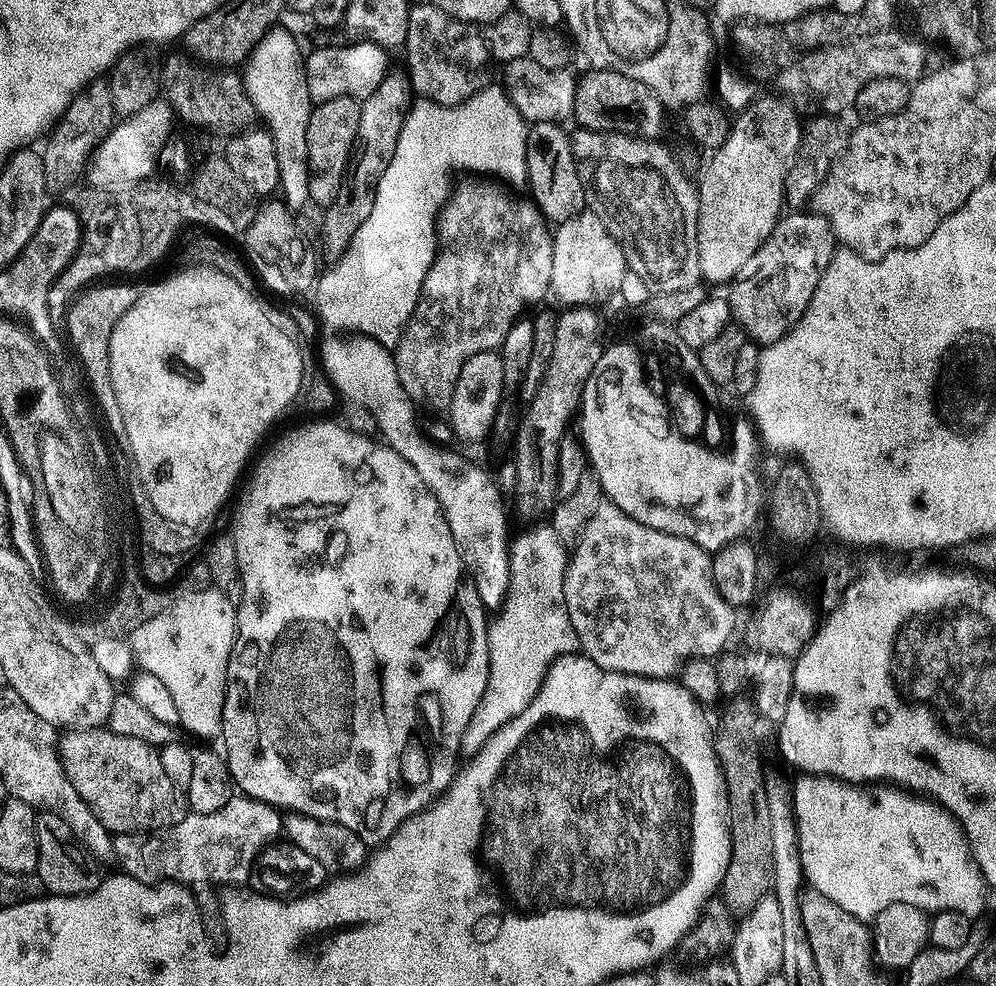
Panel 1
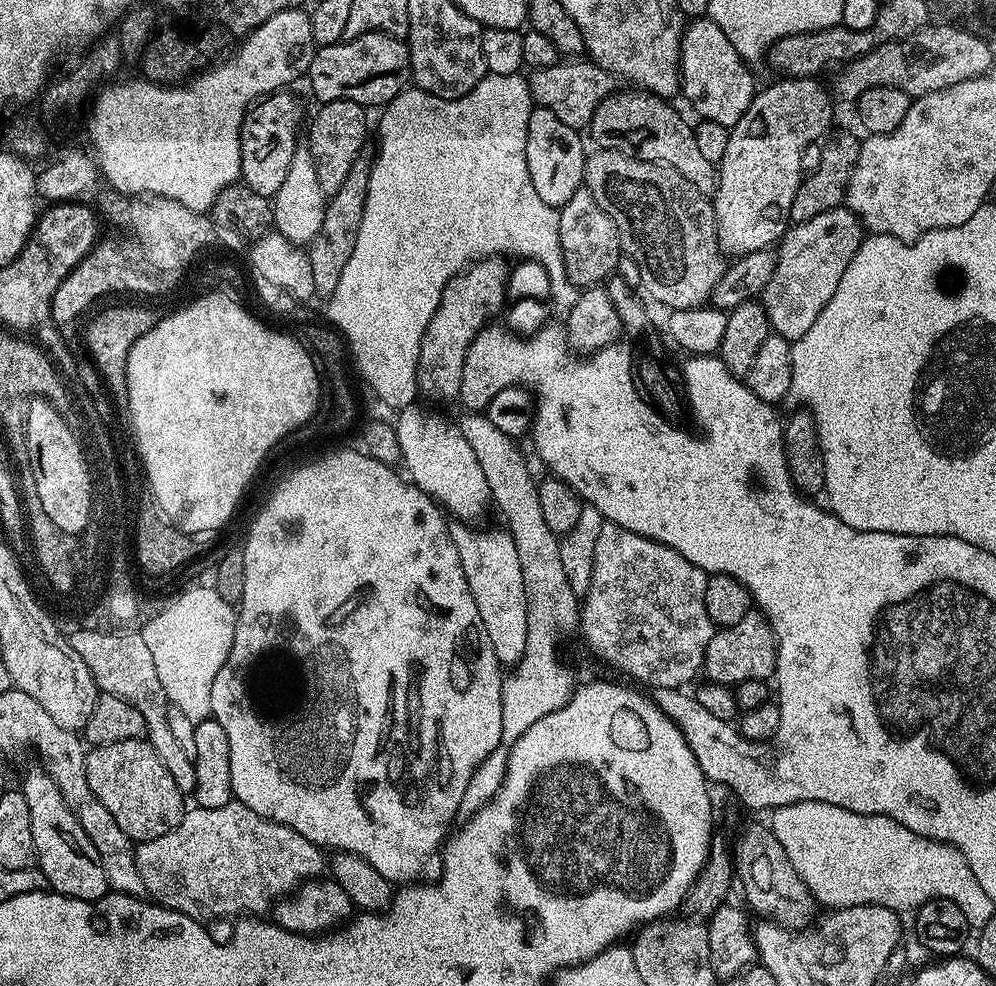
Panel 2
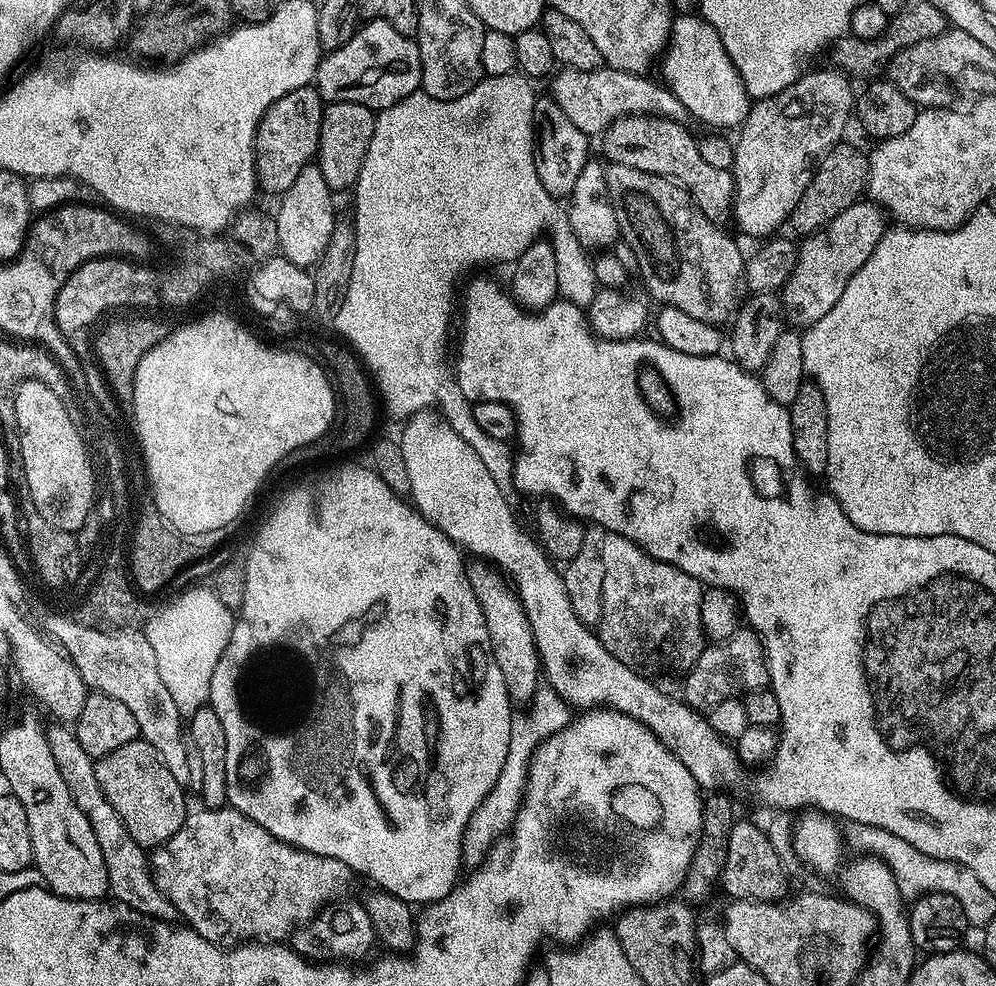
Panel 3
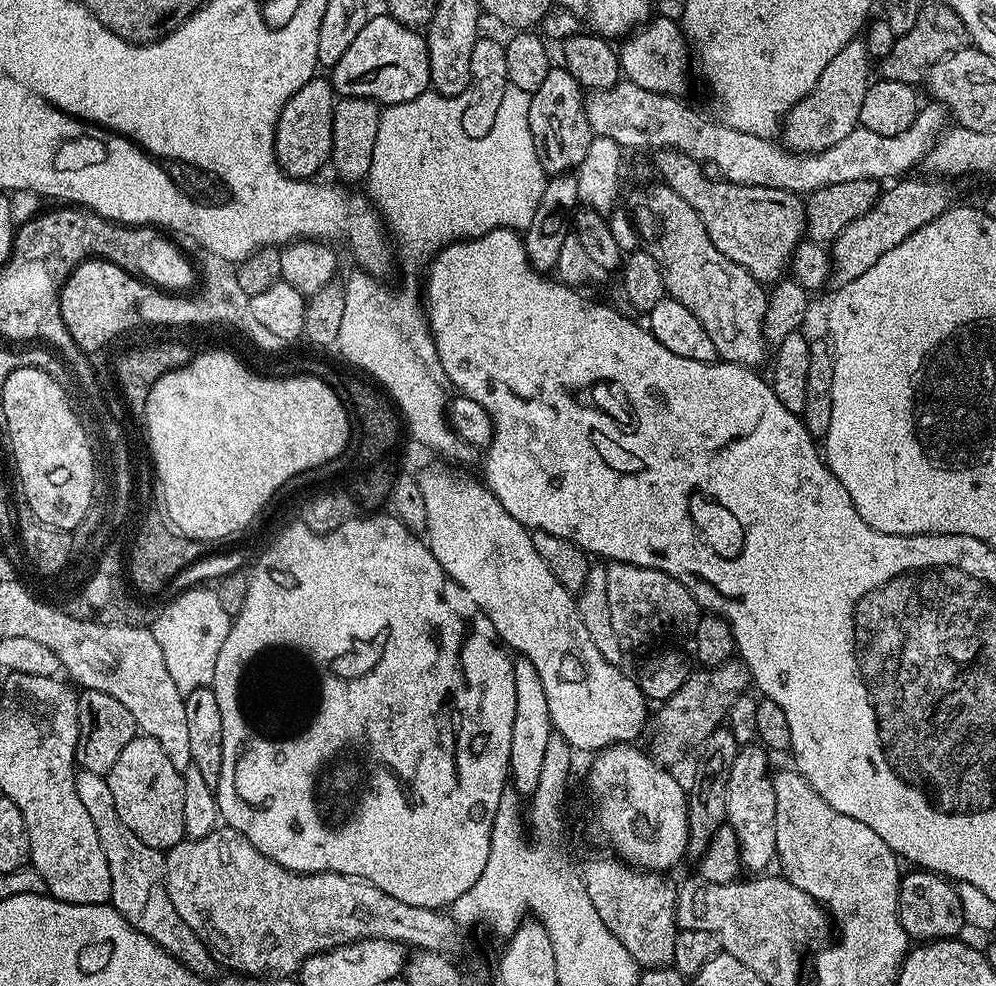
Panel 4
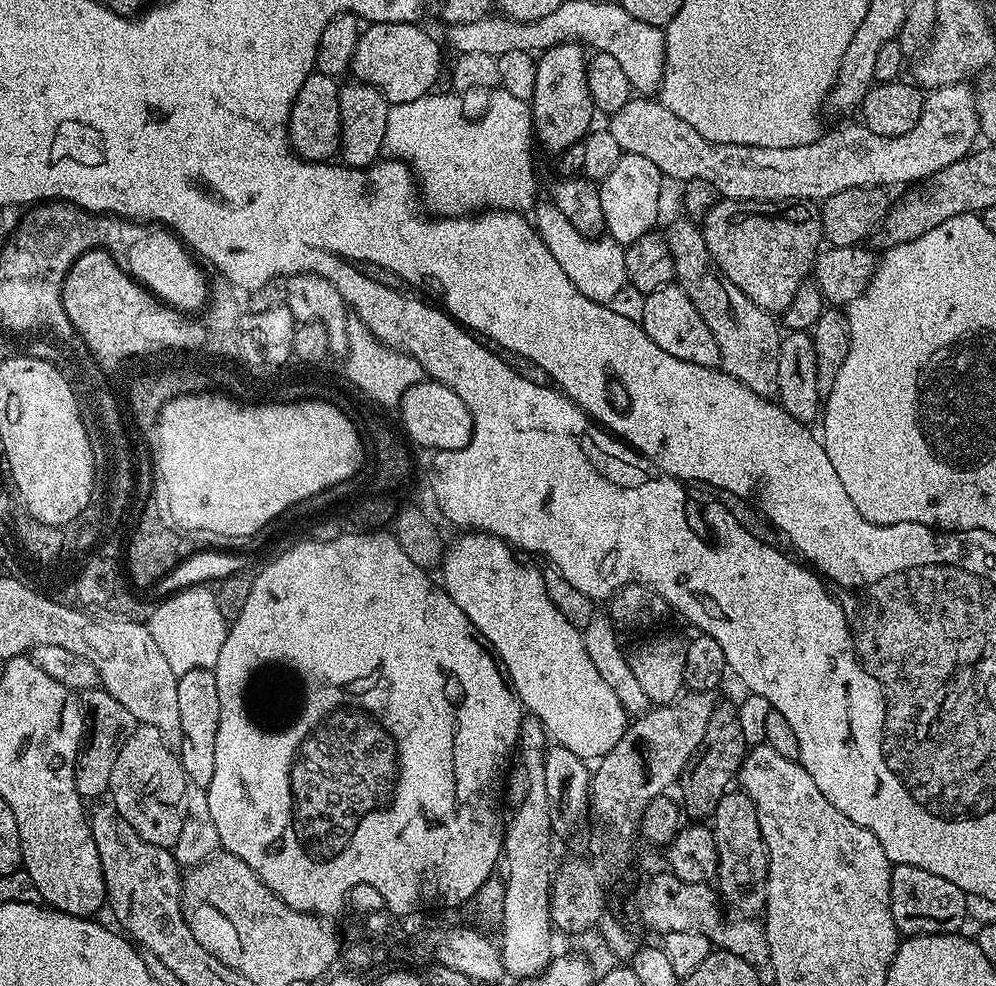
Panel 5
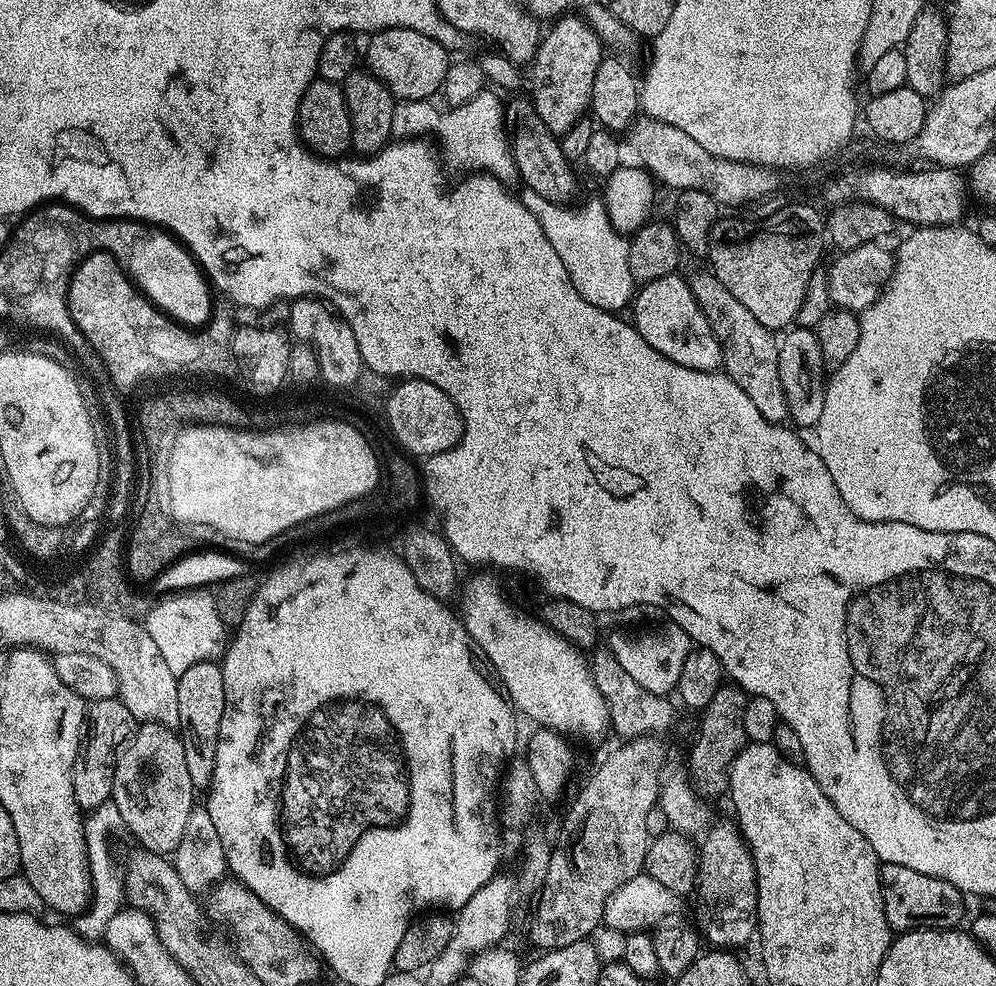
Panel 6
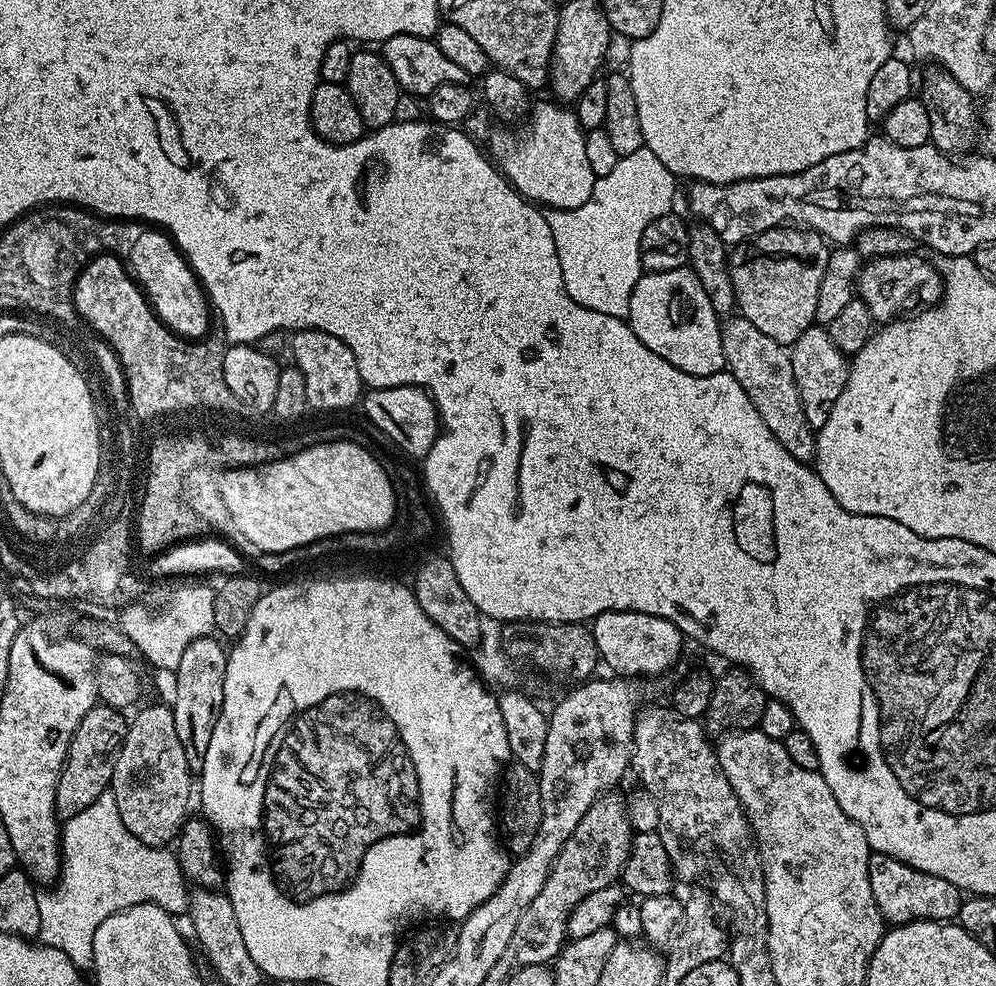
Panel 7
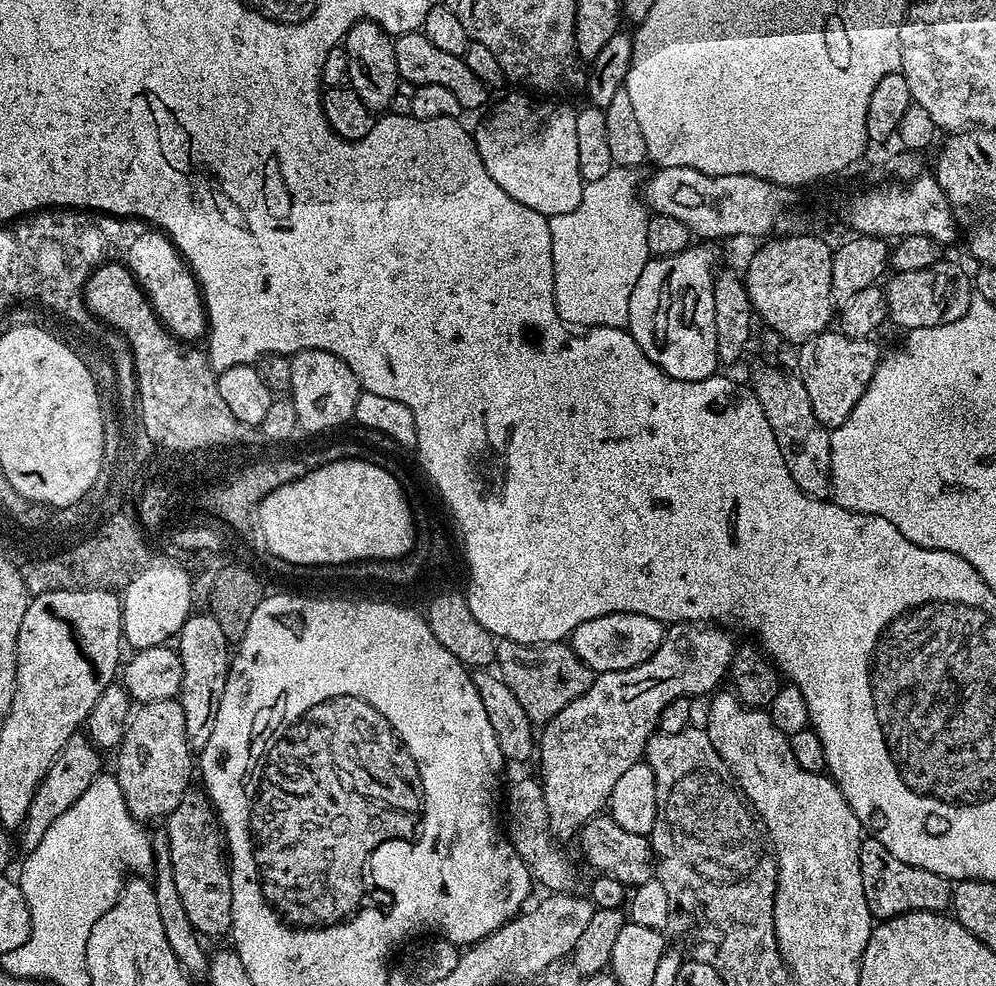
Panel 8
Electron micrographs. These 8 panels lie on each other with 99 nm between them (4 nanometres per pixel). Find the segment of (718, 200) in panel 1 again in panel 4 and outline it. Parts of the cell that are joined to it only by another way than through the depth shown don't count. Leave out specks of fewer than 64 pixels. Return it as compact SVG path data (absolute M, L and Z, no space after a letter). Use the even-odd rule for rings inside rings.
M863 39L851 40L838 54L838 58L833 58L830 66L822 70L822 78L785 115L782 121L783 147L797 153L823 152L825 148L834 146L834 142L842 142L850 130L854 130L860 123L862 114L862 101L866 98L866 90L870 83L868 77L868 64L870 57L864 45Z

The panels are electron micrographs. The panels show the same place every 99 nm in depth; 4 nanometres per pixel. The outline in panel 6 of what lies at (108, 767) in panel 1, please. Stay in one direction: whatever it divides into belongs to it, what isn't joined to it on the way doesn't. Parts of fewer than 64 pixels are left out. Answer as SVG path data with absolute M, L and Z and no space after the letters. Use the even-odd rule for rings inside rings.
M141 723L116 757L111 803L118 806L120 823L143 851L167 857L176 851L186 820L194 807L194 789L186 770L186 754L176 728Z

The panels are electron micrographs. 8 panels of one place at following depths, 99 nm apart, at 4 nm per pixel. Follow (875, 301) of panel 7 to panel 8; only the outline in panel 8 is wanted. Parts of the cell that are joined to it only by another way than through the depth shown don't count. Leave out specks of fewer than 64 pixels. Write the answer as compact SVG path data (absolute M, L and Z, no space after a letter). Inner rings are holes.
M947 258L924 270L902 271L891 278L884 288L889 321L908 332L957 321L968 312L974 296L974 286L969 273L966 274L960 265L951 264Z

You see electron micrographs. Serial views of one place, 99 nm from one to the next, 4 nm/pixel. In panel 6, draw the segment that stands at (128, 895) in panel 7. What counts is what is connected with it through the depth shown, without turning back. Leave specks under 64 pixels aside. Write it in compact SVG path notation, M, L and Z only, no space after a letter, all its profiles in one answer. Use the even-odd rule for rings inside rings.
M111 802L91 809L84 820L84 842L88 851L88 873L92 875L92 900L74 920L74 931L80 939L96 942L101 939L114 914L118 914L125 907L124 894L125 877L116 869L116 860L112 857L112 848L108 845L108 835L115 828L121 827L118 806Z

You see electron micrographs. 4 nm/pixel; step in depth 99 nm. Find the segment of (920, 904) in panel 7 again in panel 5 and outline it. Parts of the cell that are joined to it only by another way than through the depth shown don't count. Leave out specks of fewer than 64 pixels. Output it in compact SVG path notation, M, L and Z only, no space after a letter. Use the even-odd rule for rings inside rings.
M892 864L890 874L890 914L894 918L897 933L905 937L933 936L934 934L956 934L964 923L969 923L967 892L962 891L954 882L946 882L922 866Z

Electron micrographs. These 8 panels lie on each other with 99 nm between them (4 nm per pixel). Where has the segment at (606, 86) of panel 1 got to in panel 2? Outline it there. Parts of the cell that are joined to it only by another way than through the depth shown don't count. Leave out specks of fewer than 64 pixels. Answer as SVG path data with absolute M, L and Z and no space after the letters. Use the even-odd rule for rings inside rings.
M617 90L607 96L594 110L590 133L597 140L600 148L609 148L615 152L626 154L630 158L638 158L655 164L667 164L678 170L682 178L705 194L715 193L718 168L715 163L702 158L698 150L693 125L687 124L667 99L653 96L643 90L623 92Z

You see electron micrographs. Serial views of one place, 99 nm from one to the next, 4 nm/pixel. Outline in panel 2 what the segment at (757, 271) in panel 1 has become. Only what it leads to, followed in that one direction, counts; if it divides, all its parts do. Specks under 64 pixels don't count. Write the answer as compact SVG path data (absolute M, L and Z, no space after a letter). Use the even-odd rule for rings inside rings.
M846 206L831 208L818 214L818 218L789 227L778 241L773 277L762 293L768 323L775 335L795 342L818 322L818 314L834 298L834 290L838 290L838 282L842 282L842 274L846 274L846 266L850 266L850 258L854 258L865 235L859 218Z

